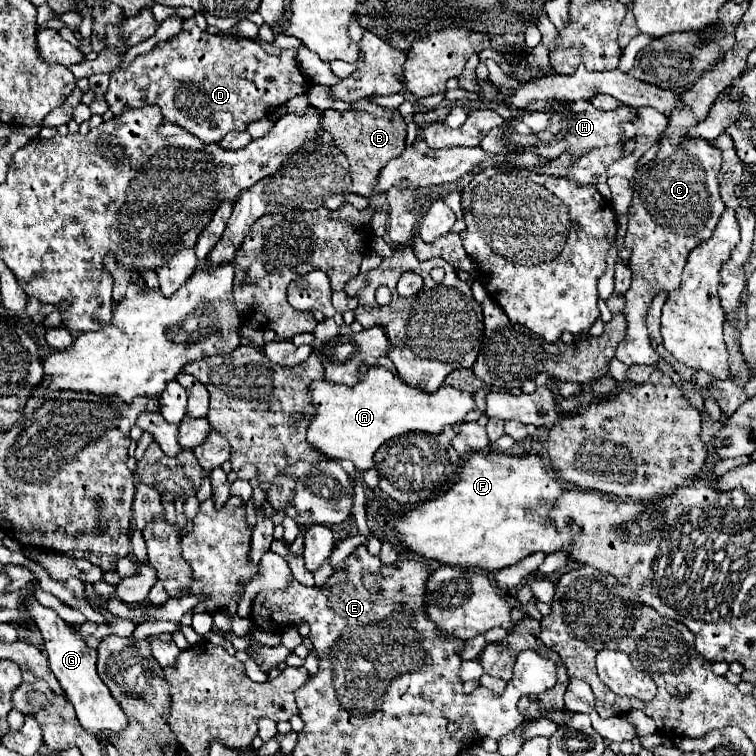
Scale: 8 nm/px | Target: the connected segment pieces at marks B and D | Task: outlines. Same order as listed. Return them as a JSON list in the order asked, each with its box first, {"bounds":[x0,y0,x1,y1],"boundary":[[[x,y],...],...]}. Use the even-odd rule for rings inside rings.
[{"bounds":[322,98,405,196],"boundary":[[[363,98],[353,104],[355,110],[349,112],[337,112],[337,110],[325,110],[322,118],[322,127],[335,138],[337,146],[347,154],[353,184],[349,186],[349,192],[371,196],[377,172],[395,156],[399,156],[405,148],[405,122],[397,110],[381,108],[373,104],[369,98]]]},{"bounds":[105,18,309,144],"boundary":[[[195,18],[183,20],[183,32],[167,42],[157,44],[153,50],[139,54],[129,66],[111,74],[109,88],[105,92],[105,100],[109,110],[115,116],[121,116],[125,110],[141,108],[147,104],[155,104],[165,114],[165,120],[187,128],[193,136],[197,136],[205,144],[219,142],[227,132],[247,130],[247,126],[259,118],[273,114],[279,106],[283,106],[289,98],[297,94],[305,94],[309,88],[309,80],[301,72],[297,60],[297,50],[287,48],[279,56],[273,56],[263,50],[259,42],[237,38],[237,36],[213,36],[197,26]]]}]

